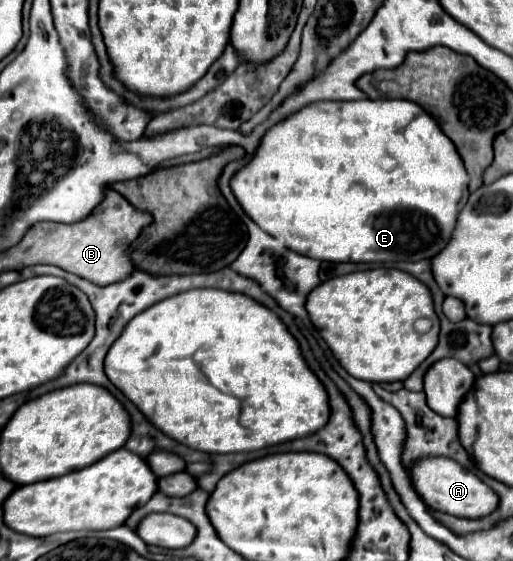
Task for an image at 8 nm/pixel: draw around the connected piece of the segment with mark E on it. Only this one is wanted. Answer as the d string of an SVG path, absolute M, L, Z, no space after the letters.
M357 99L357 101L315 101L283 121L275 123L271 129L265 131L253 159L241 167L231 177L231 191L243 211L271 237L283 239L285 247L317 259L317 261L331 261L331 263L395 263L395 261L421 261L435 257L449 241L451 229L455 227L455 215L463 209L469 191L467 191L467 171L459 161L459 153L453 147L451 139L439 129L437 121L425 113L419 105L407 99Z

